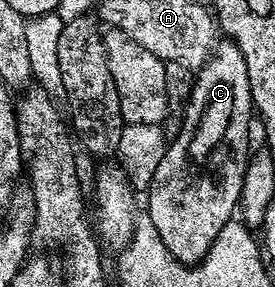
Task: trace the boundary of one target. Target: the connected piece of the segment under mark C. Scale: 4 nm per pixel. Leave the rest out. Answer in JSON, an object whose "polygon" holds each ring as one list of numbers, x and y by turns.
{"polygon":[[219,40,209,61,197,71,193,79,194,90,191,91,190,102,186,105,182,126,179,127,178,134,167,144,164,159,160,159,160,167,156,167,156,175,152,175,152,183,148,188,148,215,152,219,152,227,156,227,164,247,168,247,170,254,181,265,189,266,196,265,206,258,212,243,216,243,216,235,220,235,224,223,228,223,239,208,246,163,252,156,250,113,252,117,255,112,248,83,248,67,244,63,240,47,233,41]]}

